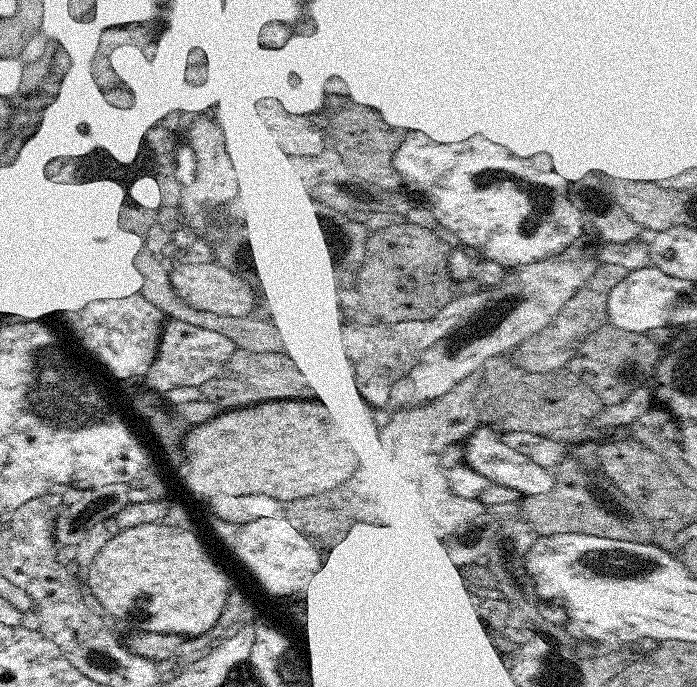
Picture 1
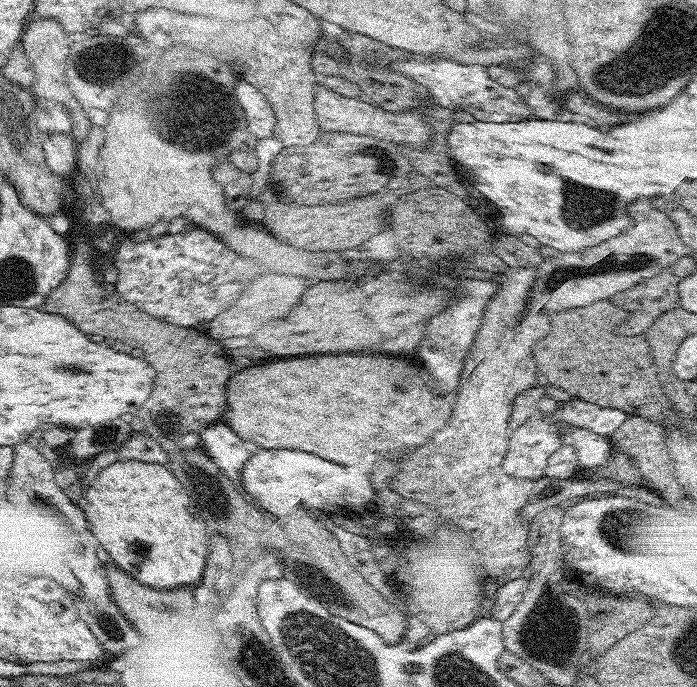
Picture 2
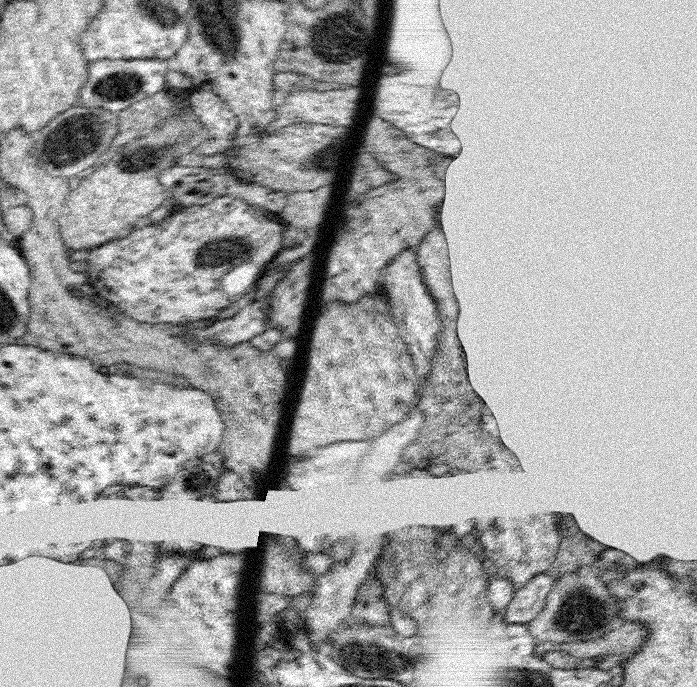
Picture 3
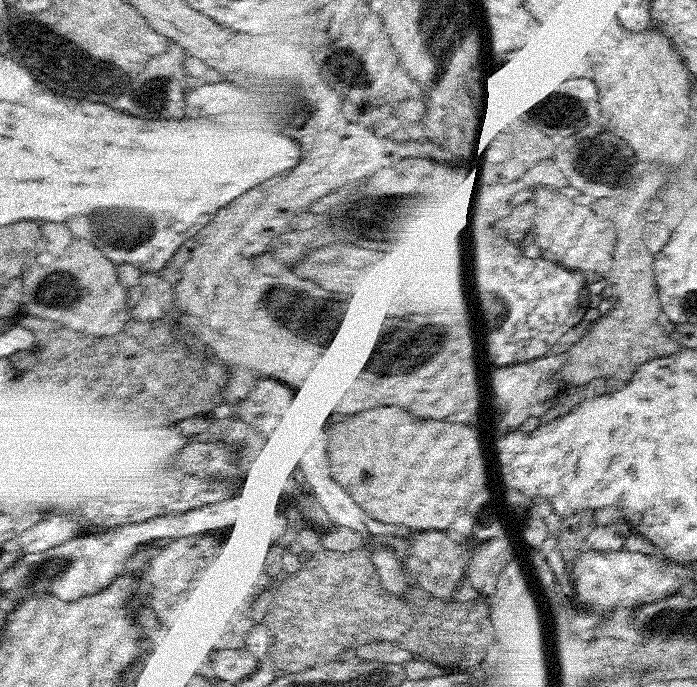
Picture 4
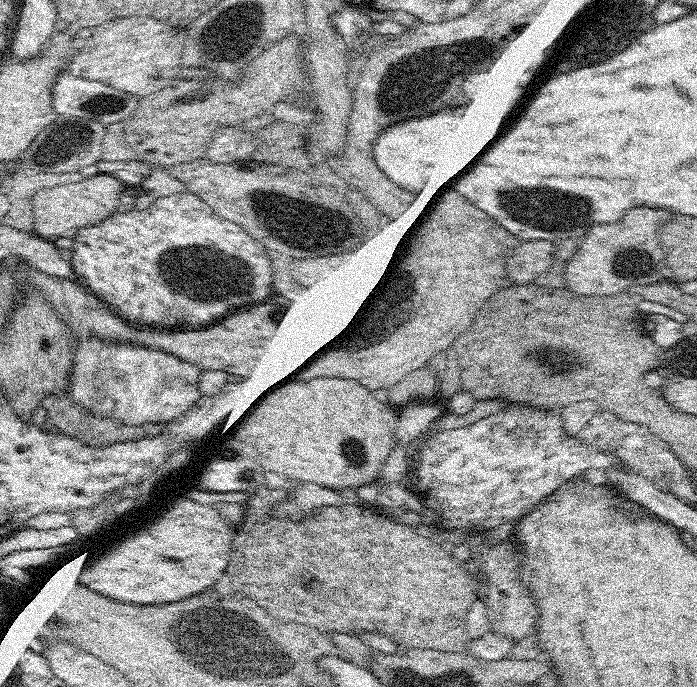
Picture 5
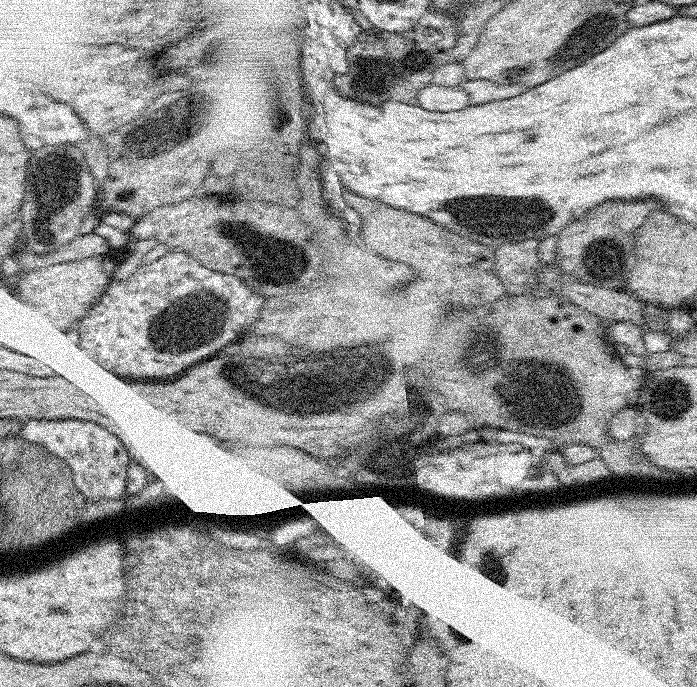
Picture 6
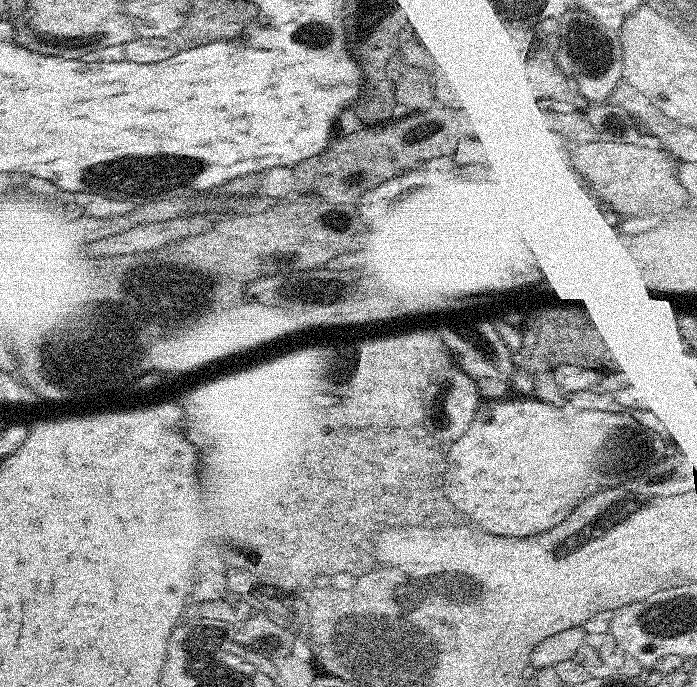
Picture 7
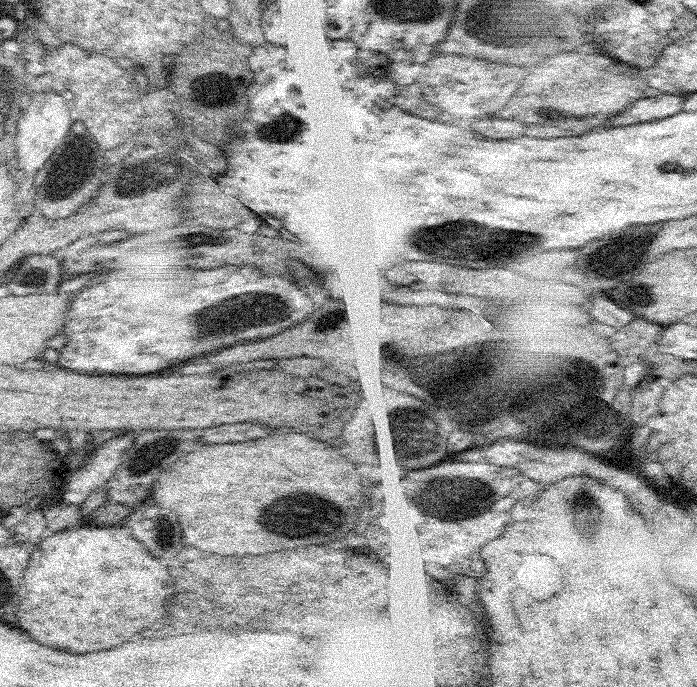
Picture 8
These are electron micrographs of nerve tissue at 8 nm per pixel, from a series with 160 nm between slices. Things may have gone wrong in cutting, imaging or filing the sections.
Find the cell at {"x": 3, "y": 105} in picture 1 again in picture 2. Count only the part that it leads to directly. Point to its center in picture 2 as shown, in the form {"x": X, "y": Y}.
{"x": 46, "y": 45}

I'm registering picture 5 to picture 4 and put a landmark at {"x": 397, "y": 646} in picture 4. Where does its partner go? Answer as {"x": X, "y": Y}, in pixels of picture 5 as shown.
{"x": 345, "y": 609}

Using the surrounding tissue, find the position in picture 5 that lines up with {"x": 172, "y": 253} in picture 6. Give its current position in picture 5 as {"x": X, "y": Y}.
{"x": 181, "y": 196}

